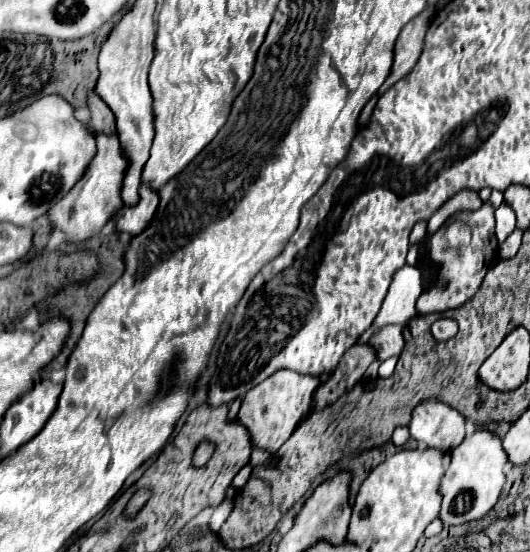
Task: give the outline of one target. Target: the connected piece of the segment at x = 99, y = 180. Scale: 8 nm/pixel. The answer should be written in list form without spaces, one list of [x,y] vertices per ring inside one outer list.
[[[93,131],[93,135],[97,139],[97,153],[91,159],[87,171],[71,187],[71,191],[59,203],[55,203],[47,213],[51,223],[59,227],[61,231],[65,231],[69,241],[87,241],[91,235],[101,233],[101,229],[111,221],[113,213],[123,205],[121,183],[129,167],[129,161],[123,155],[119,137],[117,133],[107,135],[107,133],[97,133],[97,131]]]

